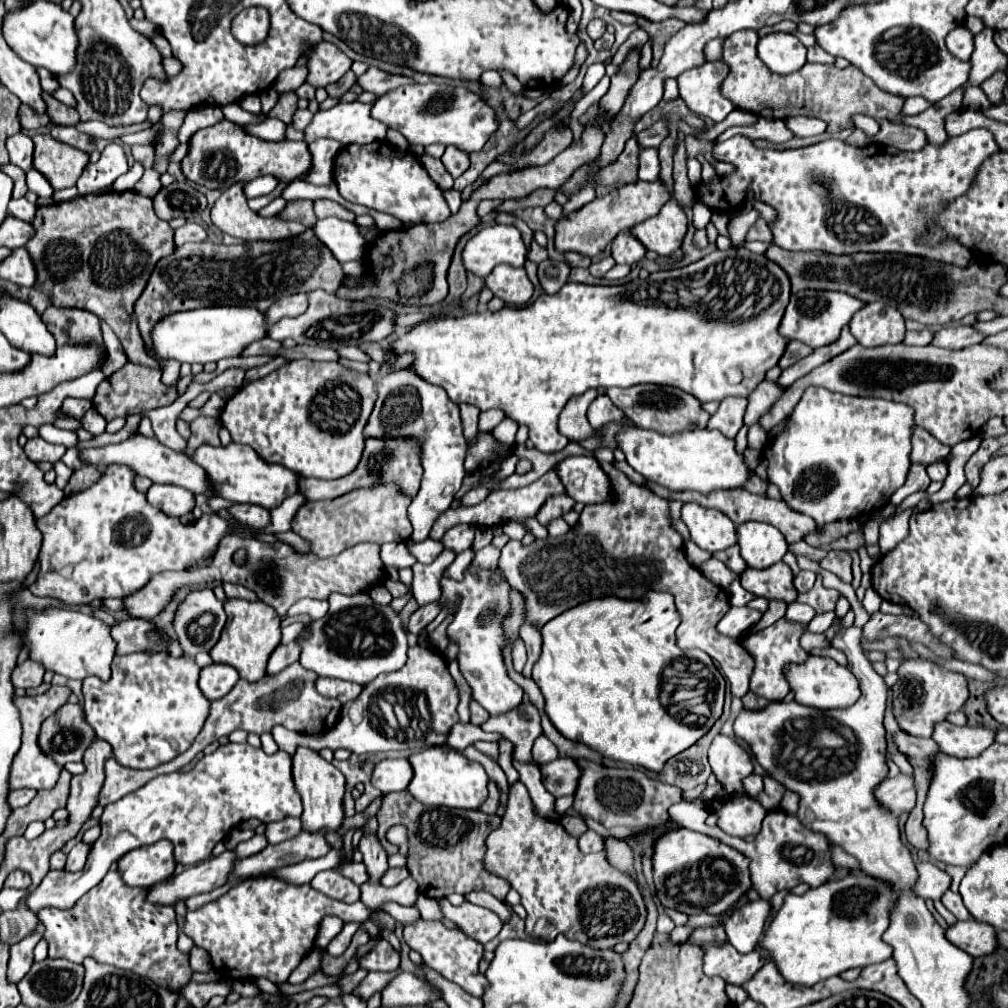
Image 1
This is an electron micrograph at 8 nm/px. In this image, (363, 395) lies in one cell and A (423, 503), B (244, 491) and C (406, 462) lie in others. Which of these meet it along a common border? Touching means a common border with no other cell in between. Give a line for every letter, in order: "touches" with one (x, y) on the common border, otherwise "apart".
A: touches (372, 409)
B: touches (268, 461)
C: touches (342, 475)

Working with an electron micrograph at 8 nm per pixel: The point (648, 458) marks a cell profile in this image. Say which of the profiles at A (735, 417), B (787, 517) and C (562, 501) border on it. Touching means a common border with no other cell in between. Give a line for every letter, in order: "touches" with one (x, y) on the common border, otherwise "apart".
A: touches (720, 432)
B: touches (693, 491)
C: apart

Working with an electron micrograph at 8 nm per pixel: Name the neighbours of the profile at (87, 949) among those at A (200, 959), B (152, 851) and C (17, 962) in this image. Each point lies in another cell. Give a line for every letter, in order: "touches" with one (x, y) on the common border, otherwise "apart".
A: touches (189, 963)
B: touches (127, 884)
C: touches (43, 925)

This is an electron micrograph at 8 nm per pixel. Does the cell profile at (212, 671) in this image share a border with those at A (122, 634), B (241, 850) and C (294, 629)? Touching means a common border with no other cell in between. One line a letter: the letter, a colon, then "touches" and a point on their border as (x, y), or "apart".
A: apart
B: apart
C: apart

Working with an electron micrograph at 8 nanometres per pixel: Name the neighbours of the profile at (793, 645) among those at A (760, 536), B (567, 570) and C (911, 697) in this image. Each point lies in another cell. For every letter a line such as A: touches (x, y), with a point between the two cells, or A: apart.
A: apart
B: touches (752, 660)
C: apart

